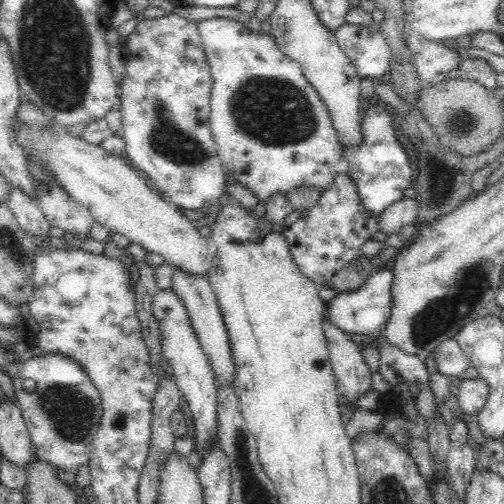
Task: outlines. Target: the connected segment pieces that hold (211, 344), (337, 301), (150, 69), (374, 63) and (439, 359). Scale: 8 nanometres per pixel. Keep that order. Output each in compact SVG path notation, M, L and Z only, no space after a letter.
M172 266L172 269L171 288L174 290L174 293L178 294L188 312L194 333L198 336L198 341L200 341L204 353L208 356L214 375L216 375L217 388L220 388L226 382L232 384L232 381L235 380L233 376L235 374L235 364L231 360L231 345L227 329L217 306L212 285L210 285L208 279L199 274L190 274L181 268L175 268L175 266Z
M376 270L366 279L362 288L354 292L338 293L334 300L330 300L328 306L328 317L332 324L349 335L359 334L367 336L382 336L384 328L392 314L392 281L394 280L393 270Z
M172 11L152 20L140 20L135 30L125 37L123 48L126 68L119 85L122 96L118 109L126 160L178 207L199 211L217 202L226 190L225 170L209 123L213 78L196 23Z
M345 22L333 33L361 78L378 78L390 67L392 53L379 31Z
M455 338L442 342L433 351L437 371L443 376L453 379L463 379L466 369L471 367L471 361L466 358Z

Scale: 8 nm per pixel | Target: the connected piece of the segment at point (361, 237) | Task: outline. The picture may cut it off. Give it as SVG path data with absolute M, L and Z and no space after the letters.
M343 169L336 172L332 184L321 191L316 204L294 208L282 222L274 226L284 235L300 272L321 287L340 272L341 268L363 256L363 244L379 231L380 214L369 214L360 202L357 184Z

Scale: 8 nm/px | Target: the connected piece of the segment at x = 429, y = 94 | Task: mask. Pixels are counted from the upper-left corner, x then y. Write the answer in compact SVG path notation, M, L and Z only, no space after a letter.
M446 79L428 90L419 93L418 109L426 117L426 123L435 130L438 140L451 151L461 155L472 155L486 150L498 137L502 128L502 105L498 91L486 88L475 80Z

